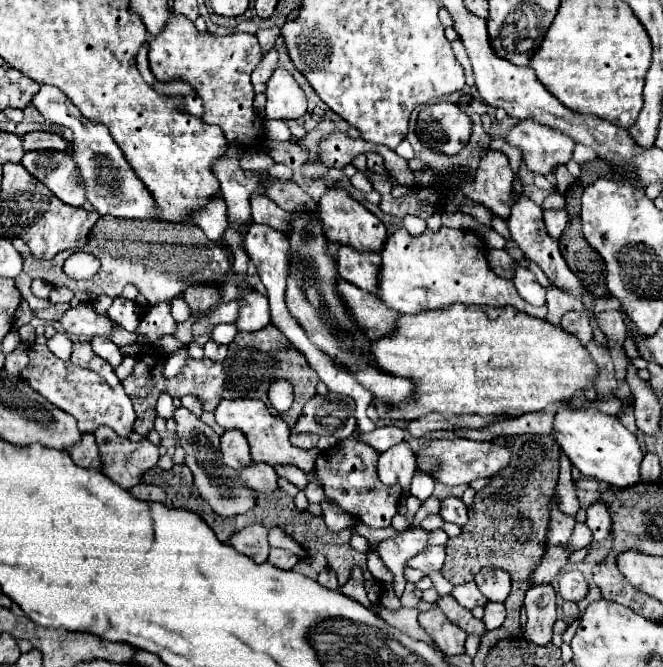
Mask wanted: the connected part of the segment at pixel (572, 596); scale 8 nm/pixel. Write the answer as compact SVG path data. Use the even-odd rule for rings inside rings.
M566 571L560 577L558 593L564 601L580 601L588 593L588 583L580 571Z

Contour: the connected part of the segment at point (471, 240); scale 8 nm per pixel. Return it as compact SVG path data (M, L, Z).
M440 227L438 231L426 229L414 237L406 229L396 229L382 245L382 265L378 271L376 295L398 313L424 313L452 303L464 305L512 305L528 315L546 317L546 305L528 305L514 289L510 279L498 277L486 263L486 243L468 229Z

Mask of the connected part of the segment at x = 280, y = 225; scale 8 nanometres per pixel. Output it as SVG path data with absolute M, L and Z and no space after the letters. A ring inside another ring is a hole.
M252 195L250 207L252 207L252 219L256 223L266 223L266 225L286 233L290 213L280 209L272 199L268 199L266 195Z

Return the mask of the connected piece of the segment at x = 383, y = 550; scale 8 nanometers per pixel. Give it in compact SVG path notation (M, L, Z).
M412 527L378 545L370 545L372 549L380 553L384 565L394 573L394 591L398 597L402 597L404 587L406 587L406 579L404 579L406 561L416 557L416 553L428 547L428 535L430 533L426 529Z

